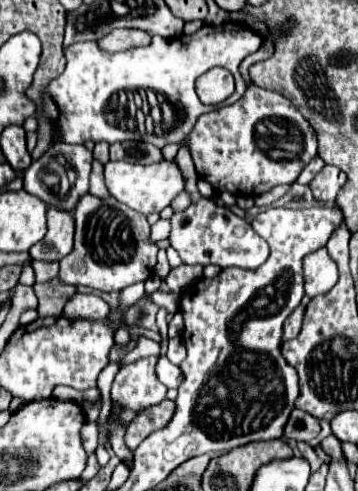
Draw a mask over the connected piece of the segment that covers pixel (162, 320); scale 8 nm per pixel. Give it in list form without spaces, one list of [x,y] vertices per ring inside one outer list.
[[[160,308],[158,311],[158,314],[156,316],[156,321],[157,321],[157,326],[159,329],[159,333],[162,337],[162,341],[160,343],[161,350],[160,350],[160,355],[166,355],[167,353],[167,348],[168,348],[168,322],[166,320],[167,316],[167,311],[165,309]]]

